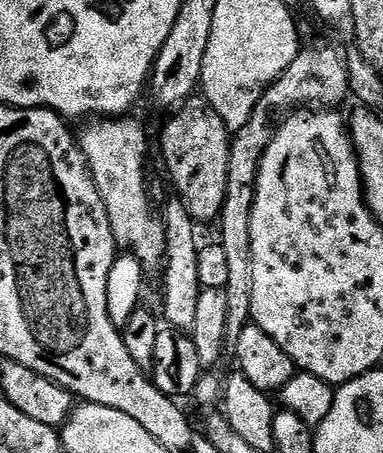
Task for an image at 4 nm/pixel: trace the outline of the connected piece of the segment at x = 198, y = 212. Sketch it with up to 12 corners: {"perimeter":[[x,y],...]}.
{"perimeter":[[197,94],[161,132],[196,223],[220,217],[231,132]]}

